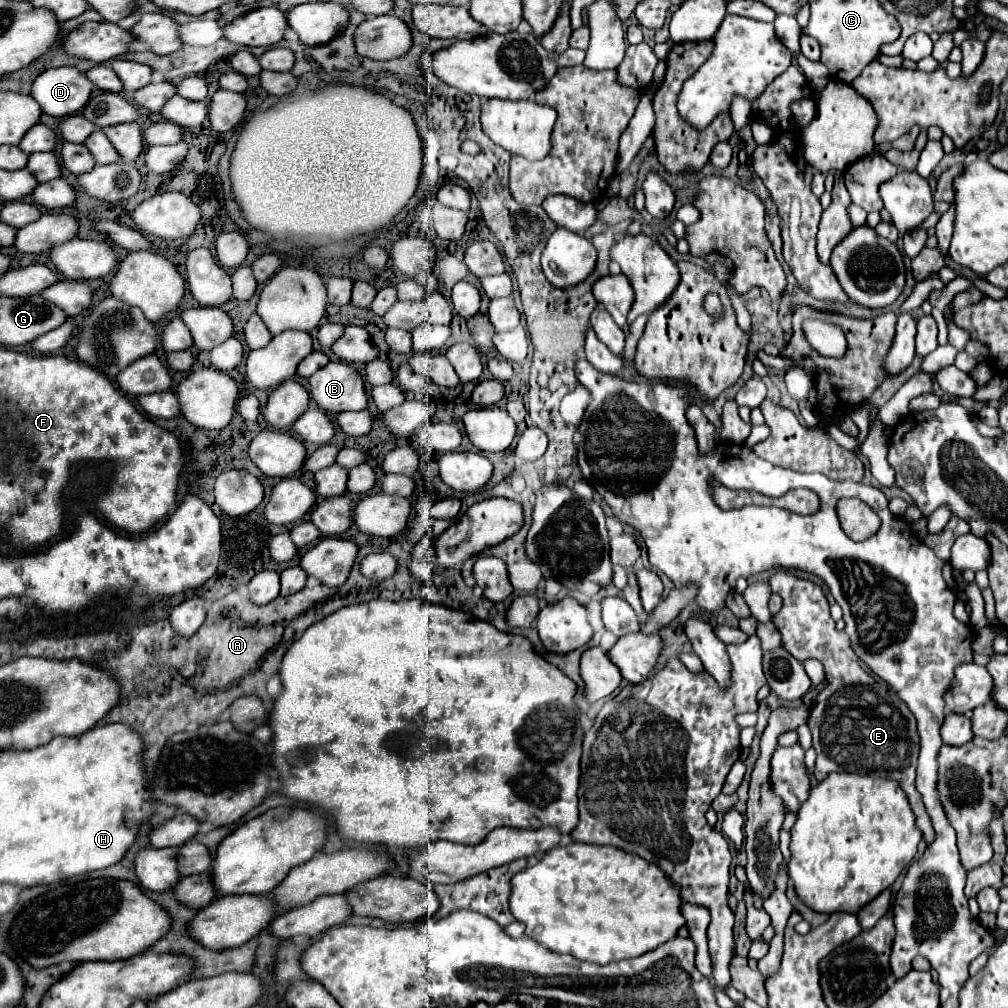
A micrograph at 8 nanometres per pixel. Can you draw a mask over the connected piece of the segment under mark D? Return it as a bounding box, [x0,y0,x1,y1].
[32,66,92,116]

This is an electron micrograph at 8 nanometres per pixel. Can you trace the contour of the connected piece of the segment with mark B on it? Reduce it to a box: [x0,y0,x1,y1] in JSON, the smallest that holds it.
[308,362,368,414]

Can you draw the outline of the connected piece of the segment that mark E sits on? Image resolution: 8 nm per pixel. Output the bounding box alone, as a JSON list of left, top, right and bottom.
[770,572,934,844]

